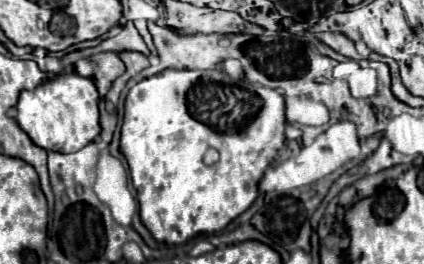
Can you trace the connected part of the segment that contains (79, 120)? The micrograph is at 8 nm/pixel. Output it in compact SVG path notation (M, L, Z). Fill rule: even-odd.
M76 72L56 74L34 90L20 94L16 120L36 146L54 152L76 152L96 140L100 134L98 100L98 90L90 78L78 76Z

